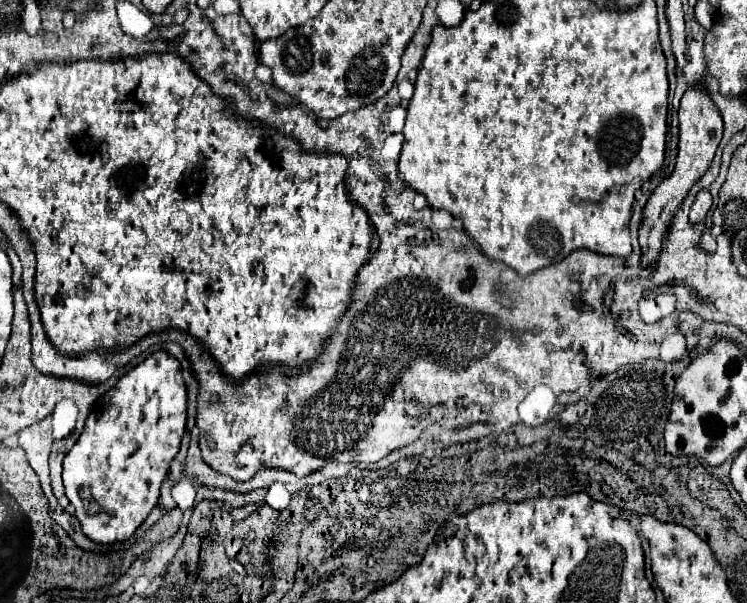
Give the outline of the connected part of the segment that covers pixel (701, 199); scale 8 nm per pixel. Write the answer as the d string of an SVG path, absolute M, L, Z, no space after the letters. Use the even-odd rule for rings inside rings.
M702 189L702 191L696 195L696 199L694 199L692 207L690 207L690 221L692 221L692 223L704 221L706 213L710 211L710 207L712 207L712 195L710 195L708 189Z

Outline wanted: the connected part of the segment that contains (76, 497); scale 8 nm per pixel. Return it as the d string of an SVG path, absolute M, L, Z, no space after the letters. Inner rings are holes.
M156 351L140 365L130 369L104 395L102 413L90 413L76 445L64 457L64 489L74 505L74 515L80 521L84 535L96 543L126 541L134 535L140 523L148 517L160 497L160 485L166 479L170 461L180 449L180 439L186 431L186 385L180 363L166 351Z

